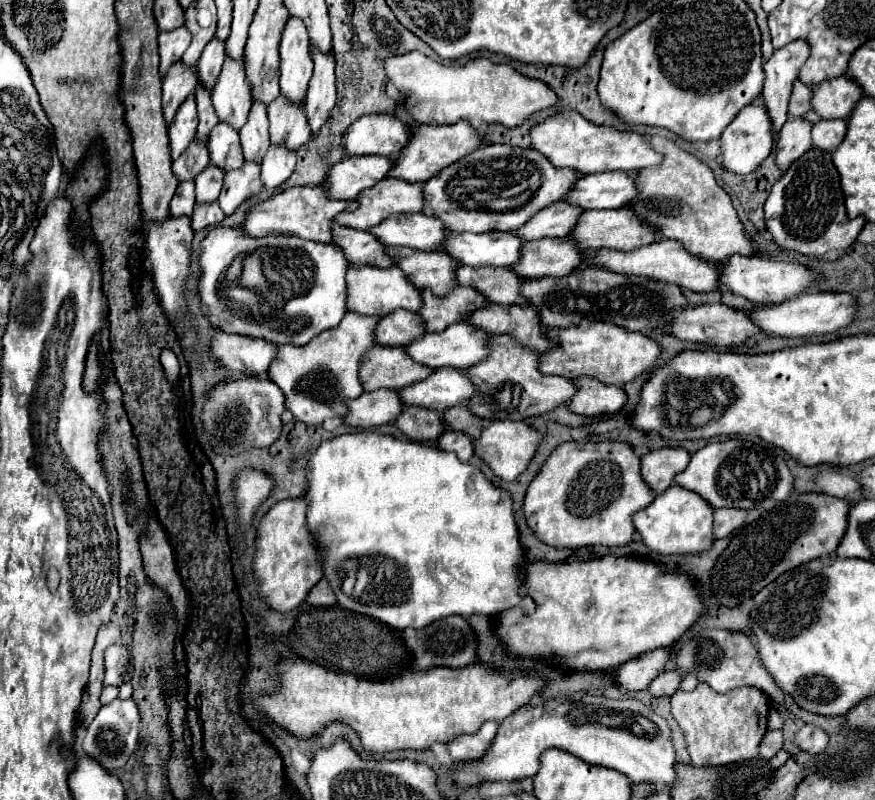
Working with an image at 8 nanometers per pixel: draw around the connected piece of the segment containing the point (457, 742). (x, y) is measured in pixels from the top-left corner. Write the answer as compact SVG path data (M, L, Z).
M490 721L490 723L484 723L480 727L480 731L472 737L456 737L452 743L448 743L448 751L452 755L452 763L472 763L472 761L480 761L488 747L492 747L492 741L498 733L498 723Z

